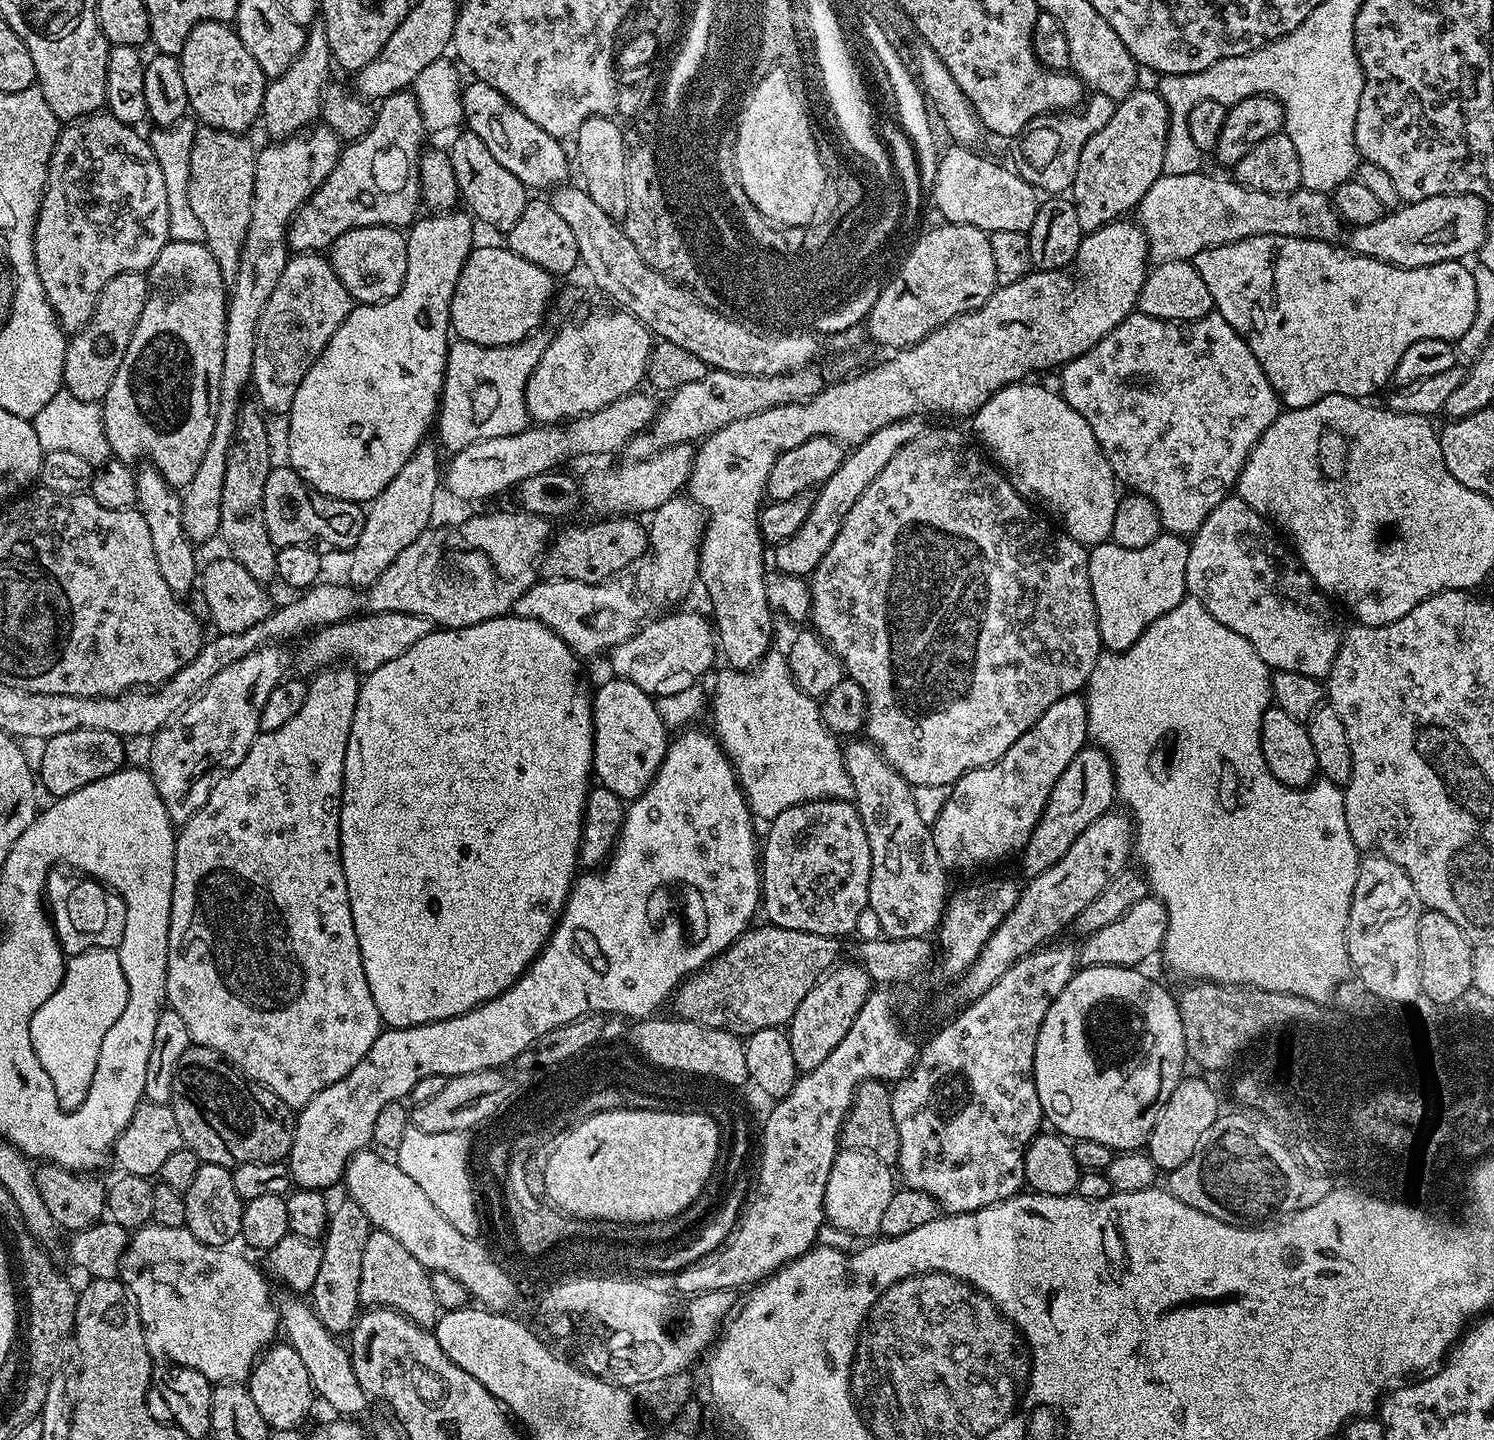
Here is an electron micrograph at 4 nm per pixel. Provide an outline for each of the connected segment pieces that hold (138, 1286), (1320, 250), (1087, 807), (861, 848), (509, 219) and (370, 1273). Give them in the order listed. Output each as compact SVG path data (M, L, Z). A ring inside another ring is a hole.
M149 1223L147 1226L135 1229L131 1233L128 1249L124 1252L124 1257L121 1258L118 1265L118 1279L127 1288L129 1296L136 1301L136 1309L144 1327L144 1337L148 1343L148 1350L153 1357L165 1356L166 1359L172 1360L168 1362L173 1365L198 1370L198 1374L202 1374L207 1380L213 1382L244 1382L247 1381L248 1375L252 1373L252 1366L256 1363L260 1353L277 1339L280 1316L276 1312L274 1296L268 1293L269 1281L266 1279L265 1273L263 1271L260 1273L246 1257L228 1251L232 1250L227 1247L215 1248L209 1244L198 1242L198 1238L194 1238L194 1234L190 1234L190 1230L186 1226L171 1228L170 1226Z
M1262 234L1242 238L1233 244L1223 244L1221 248L1210 248L1194 258L1198 274L1202 274L1202 282L1206 282L1206 290L1210 290L1213 309L1219 312L1222 318L1226 318L1226 322L1230 322L1230 326L1234 326L1234 330L1239 336L1243 336L1245 342L1250 346L1254 358L1258 358L1270 386L1276 391L1276 395L1279 396L1280 403L1285 409L1305 408L1327 396L1372 398L1372 395L1387 380L1391 381L1395 377L1398 362L1402 362L1402 354L1406 354L1406 350L1410 350L1410 346L1414 346L1414 342L1418 342L1422 338L1458 342L1462 338L1462 334L1466 334L1466 330L1470 330L1470 322L1474 322L1478 294L1474 286L1472 268L1467 263L1447 260L1430 266L1400 268L1397 264L1387 264L1381 260L1358 254L1347 246L1335 248L1336 246L1335 243L1326 240Z
M1085 746L1078 754L1074 754L1074 762L1070 762L1070 766L1062 770L1062 778L1054 782L1054 790L1050 790L1050 798L1046 798L1042 818L1038 818L1034 834L1030 834L1023 852L1019 853L1018 861L1020 860L1021 866L1024 867L1025 877L1031 878L1050 870L1050 866L1054 866L1054 862L1058 862L1058 858L1062 858L1062 854L1066 854L1066 850L1074 846L1074 838L1078 838L1078 834L1082 834L1082 830L1086 830L1090 822L1104 816L1113 807L1116 799L1116 775L1108 755L1095 746Z
M807 800L804 804L790 806L778 814L767 825L768 837L762 840L762 859L760 862L760 890L762 893L762 912L765 912L767 923L786 930L802 930L810 934L822 934L833 938L845 938L856 928L860 915L868 908L868 887L870 886L870 870L872 869L872 851L866 838L866 826L858 814L852 800Z
M464 130L456 135L451 137L453 140L450 155L463 207L479 223L481 220L482 223L501 230L512 228L514 222L522 218L522 210L526 210L530 199L529 189L518 178L514 178L514 174L510 174L510 170L506 170L506 166L502 166L502 162L498 162L494 154L490 154L486 142L482 142L478 134ZM460 134L461 136L456 136Z
M373 1230L366 1242L366 1254L362 1254L362 1282L360 1283L360 1302L364 1306L394 1308L418 1326L435 1329L438 1309L434 1298L434 1286L428 1269L390 1234Z

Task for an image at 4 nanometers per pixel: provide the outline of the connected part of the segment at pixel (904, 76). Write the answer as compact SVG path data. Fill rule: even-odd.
M870 10L863 11L865 19L864 28L861 33L865 36L868 44L871 46L874 53L882 64L884 71L888 76L891 90L893 92L894 110L896 110L900 124L906 132L911 144L916 150L914 160L917 164L917 170L920 175L921 191L931 191L934 182L934 176L937 173L937 162L939 160L939 147L936 148L936 140L934 138L934 130L932 128L932 118L930 115L930 106L924 97L924 92L918 84L915 73L912 72L909 63L904 60L897 50L890 46L890 42L879 22Z

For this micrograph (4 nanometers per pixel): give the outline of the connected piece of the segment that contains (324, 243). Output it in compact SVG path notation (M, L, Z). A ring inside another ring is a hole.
M411 91L395 92L379 101L374 126L361 140L351 141L341 151L334 170L322 186L297 210L288 226L288 246L296 254L320 254L331 249L332 244L346 230L358 226L390 226L403 229L417 219L416 211L422 208L420 199L420 158L425 147L426 129L422 110Z

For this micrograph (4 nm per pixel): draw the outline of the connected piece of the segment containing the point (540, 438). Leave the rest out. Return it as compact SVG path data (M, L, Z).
M637 390L577 420L528 426L518 434L474 442L474 446L451 453L452 461L447 461L442 480L460 500L488 500L503 492L511 493L526 478L559 469L574 456L608 456L619 448L627 449L629 442L656 419L657 413L658 404L644 390Z

